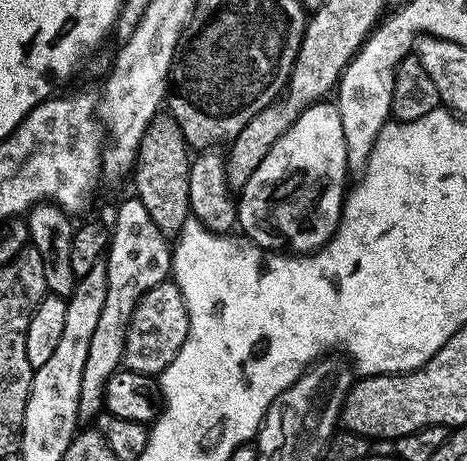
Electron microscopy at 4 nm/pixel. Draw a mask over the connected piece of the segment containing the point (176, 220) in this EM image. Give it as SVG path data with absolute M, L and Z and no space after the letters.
M156 115L139 140L137 156L133 164L135 171L134 196L145 203L149 219L157 223L163 236L171 239L179 234L181 227L191 217L189 205L189 167L192 154L187 140L181 135L181 127L169 115Z

